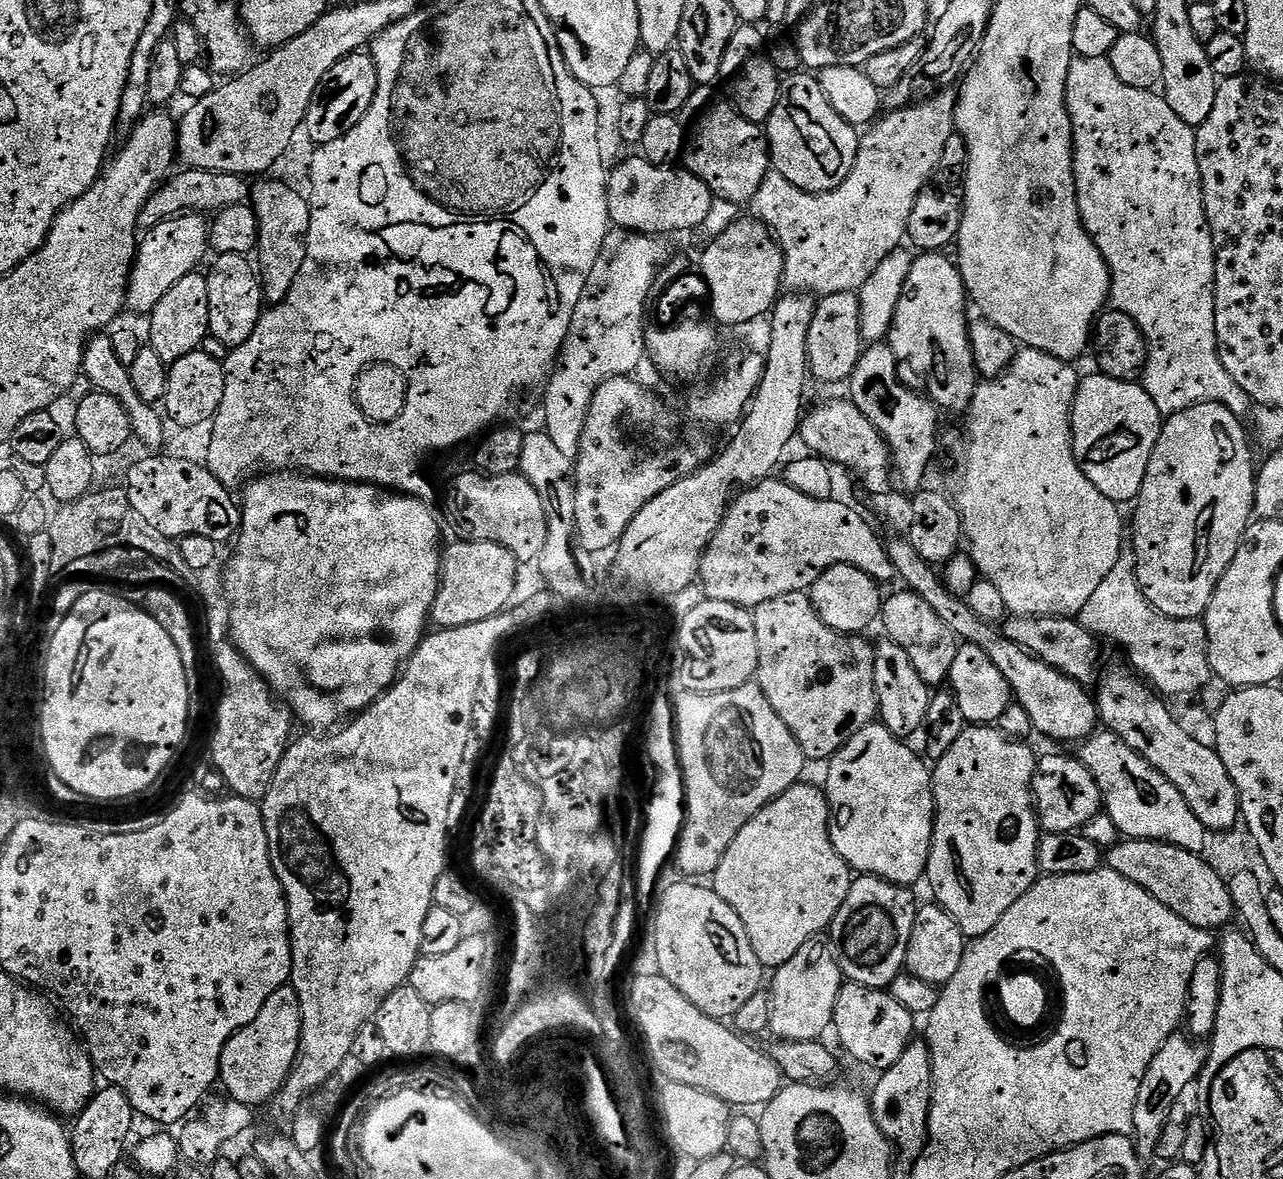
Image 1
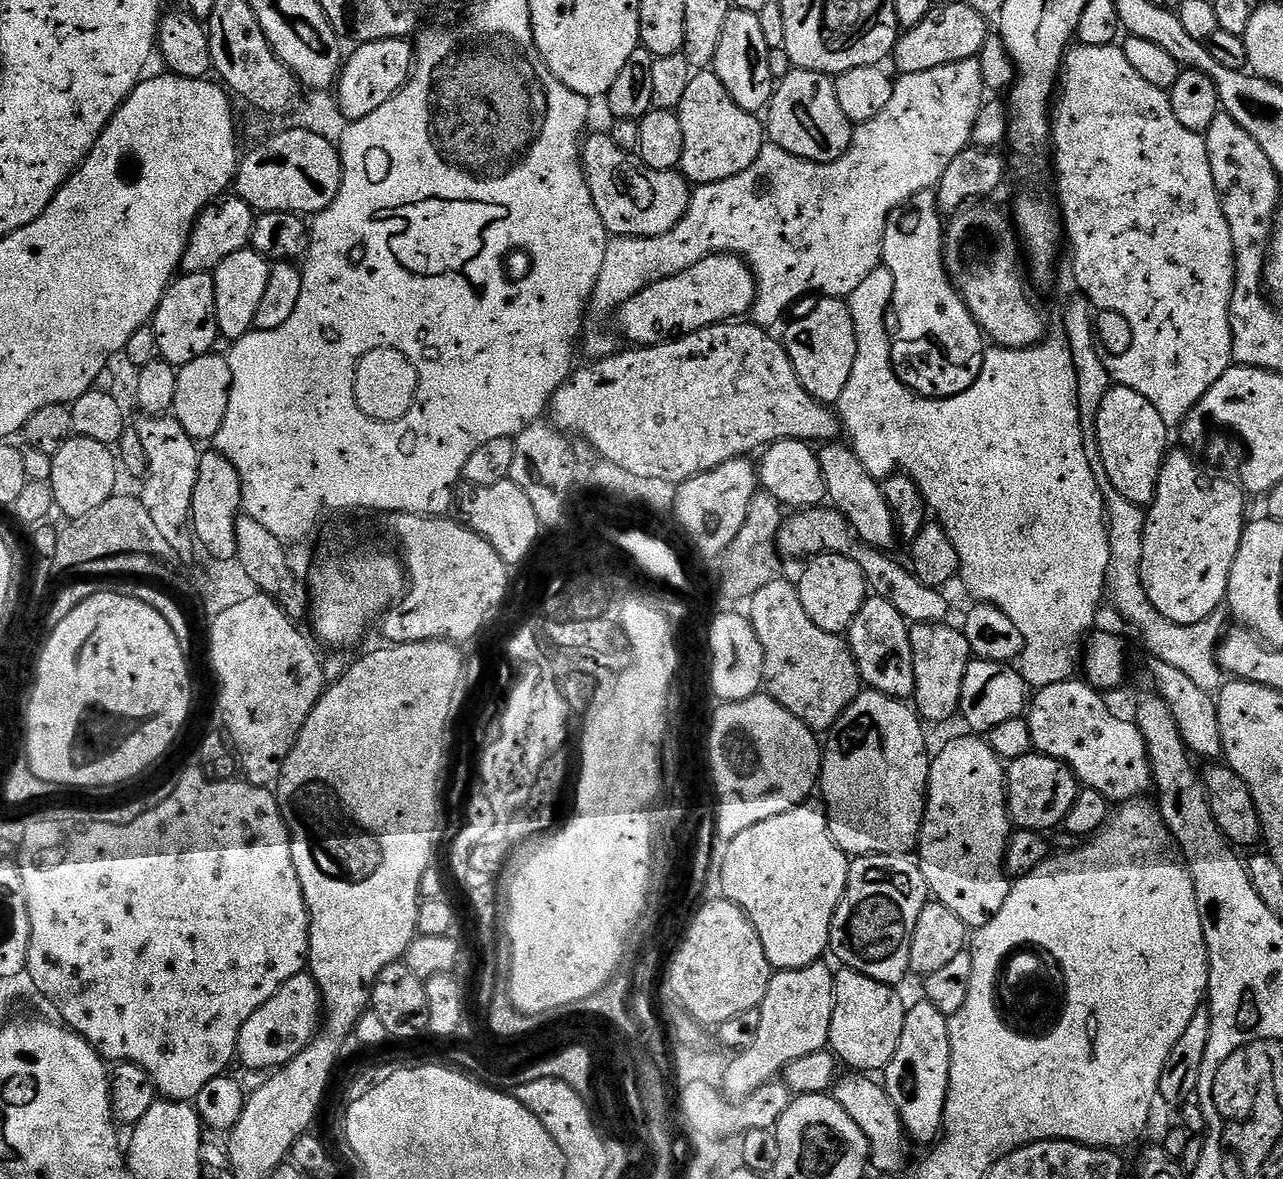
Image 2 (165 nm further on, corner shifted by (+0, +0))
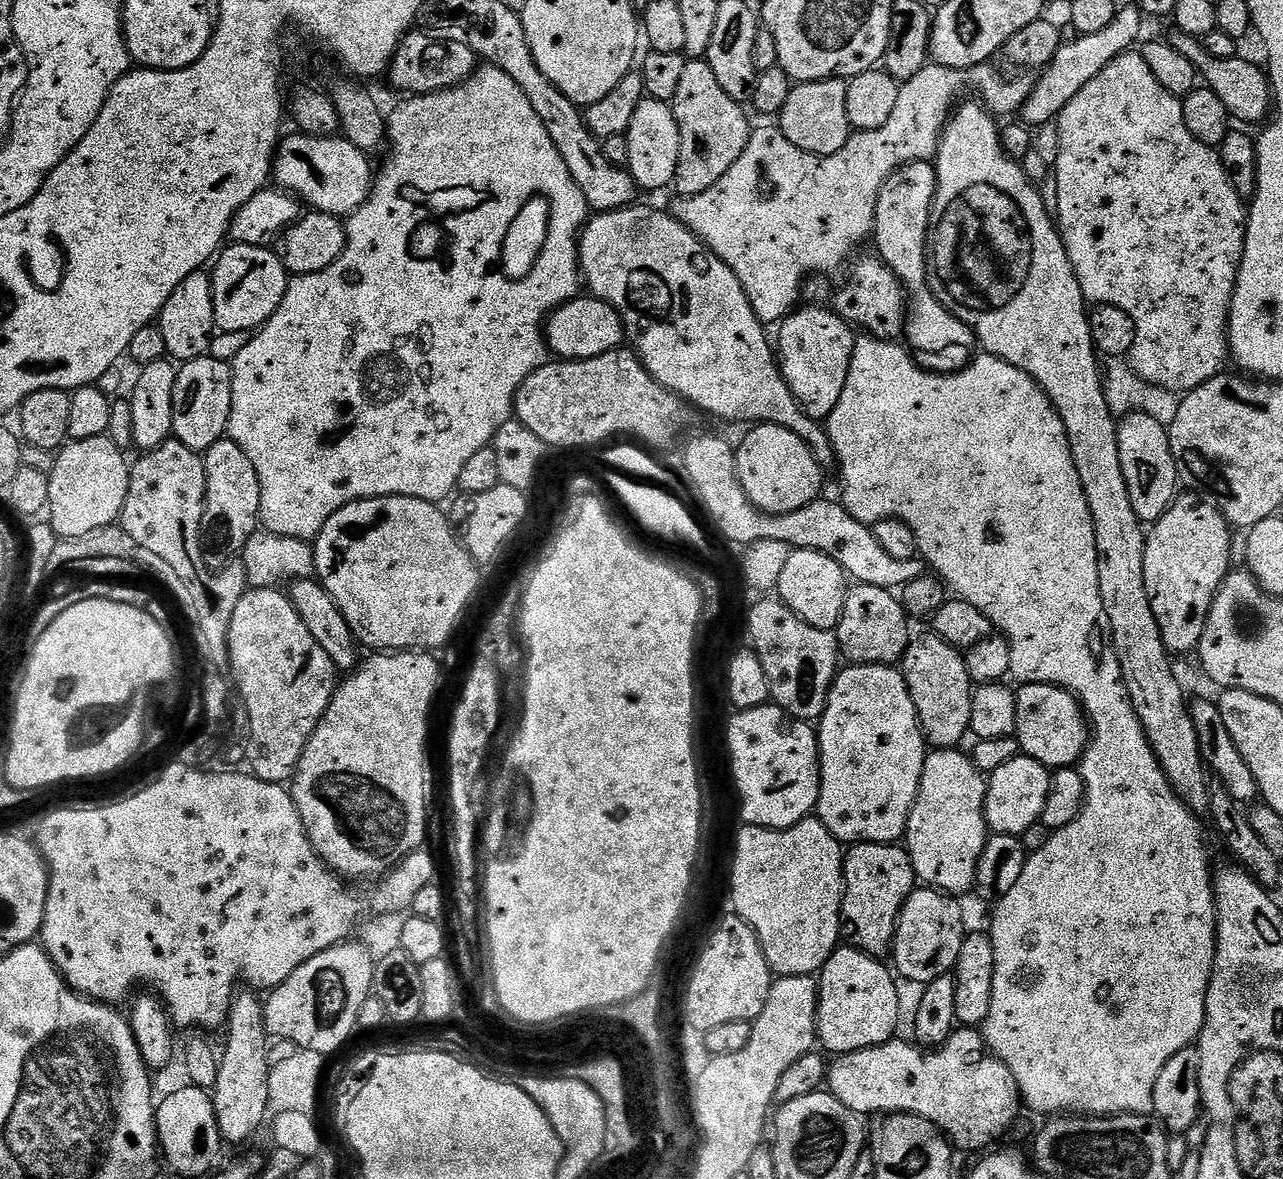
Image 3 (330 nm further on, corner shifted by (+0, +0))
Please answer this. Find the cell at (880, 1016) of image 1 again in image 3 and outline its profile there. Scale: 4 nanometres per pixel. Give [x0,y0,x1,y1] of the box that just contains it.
[816,946,900,1054]

